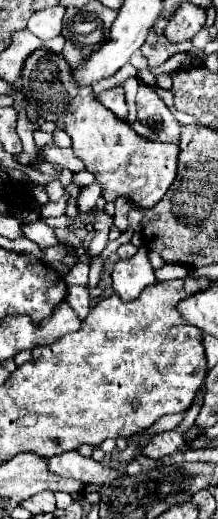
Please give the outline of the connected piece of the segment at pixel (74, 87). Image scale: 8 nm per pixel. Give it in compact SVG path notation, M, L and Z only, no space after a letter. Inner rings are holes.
M37 48L23 64L21 82L21 90L39 118L63 124L63 130L73 140L75 156L95 174L95 182L103 186L103 198L107 202L115 202L115 198L123 196L141 208L153 208L171 188L179 162L179 146L143 140L127 122L111 116L111 112L97 102L91 86L79 88L79 84L71 80L71 66L63 54Z

